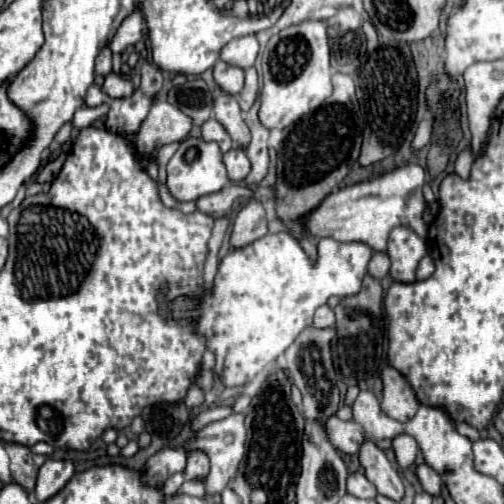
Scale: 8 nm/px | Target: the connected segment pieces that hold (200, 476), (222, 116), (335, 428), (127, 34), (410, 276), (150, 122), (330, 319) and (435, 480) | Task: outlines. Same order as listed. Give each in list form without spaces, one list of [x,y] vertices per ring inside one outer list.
[[[192,452],[188,458],[188,466],[184,470],[184,480],[200,480],[206,482],[206,476],[210,472],[208,456],[202,452]]]
[[[220,92],[214,98],[214,116],[218,122],[224,124],[224,128],[230,132],[232,140],[246,148],[246,144],[250,142],[250,130],[248,130],[246,122],[242,120],[242,112],[236,102],[236,96]]]
[[[332,416],[326,424],[330,442],[342,452],[342,454],[356,454],[360,442],[364,440],[364,430],[356,422],[342,422],[340,418]]]
[[[136,10],[132,16],[128,16],[122,22],[122,26],[118,28],[114,40],[110,42],[110,50],[112,50],[112,56],[114,56],[114,70],[116,72],[120,72],[122,50],[126,46],[136,44],[140,38],[142,38],[142,14],[140,14],[140,10]]]
[[[396,226],[388,238],[390,274],[398,282],[414,282],[414,272],[420,258],[426,254],[424,242],[404,226]]]
[[[154,98],[152,108],[140,132],[136,134],[136,148],[142,156],[150,156],[154,148],[170,142],[182,142],[192,130],[192,120],[180,108],[174,108],[164,98]]]
[[[324,304],[324,306],[320,306],[316,310],[316,314],[314,314],[314,326],[318,326],[318,328],[334,326],[334,310],[328,304]]]
[[[418,464],[416,466],[416,476],[424,488],[424,492],[436,496],[440,494],[440,488],[442,488],[442,478],[438,472],[434,472],[428,464]]]

